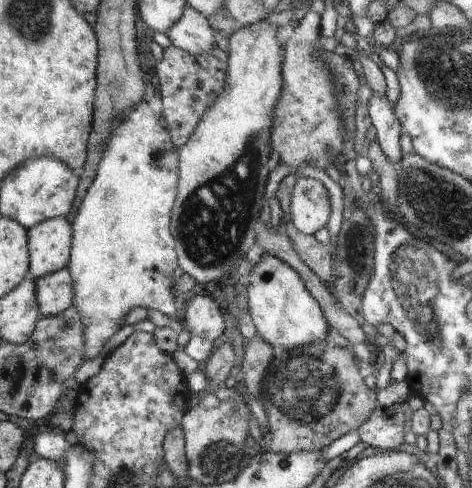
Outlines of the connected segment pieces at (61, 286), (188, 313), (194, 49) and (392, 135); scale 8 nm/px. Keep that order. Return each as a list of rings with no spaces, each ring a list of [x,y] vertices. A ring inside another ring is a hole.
[[[68,267],[35,279],[35,283],[40,317],[62,314],[73,305],[74,280]]]
[[[209,292],[188,300],[186,308],[181,312],[181,320],[191,336],[199,336],[212,341],[222,336],[226,328],[222,309]]]
[[[186,4],[180,20],[176,20],[166,34],[174,46],[178,46],[184,52],[190,54],[202,54],[210,52],[217,42],[214,29],[210,26],[207,17],[202,16],[198,10]]]
[[[372,94],[368,100],[368,112],[372,126],[376,130],[375,139],[379,142],[382,152],[388,160],[400,162],[404,154],[398,142],[402,130],[394,112],[394,104],[385,94]]]

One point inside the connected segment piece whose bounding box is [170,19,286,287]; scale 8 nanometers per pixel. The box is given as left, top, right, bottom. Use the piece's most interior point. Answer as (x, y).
(222, 168)

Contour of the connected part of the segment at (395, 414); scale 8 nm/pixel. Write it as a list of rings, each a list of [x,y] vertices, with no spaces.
[[[397,402],[389,407],[375,408],[357,431],[361,442],[367,447],[396,450],[404,442],[406,434],[404,422],[406,422],[406,412]]]

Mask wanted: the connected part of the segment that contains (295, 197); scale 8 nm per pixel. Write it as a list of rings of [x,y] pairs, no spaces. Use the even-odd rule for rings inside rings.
[[[299,176],[291,194],[292,224],[302,234],[314,235],[328,224],[330,197],[320,180]]]

